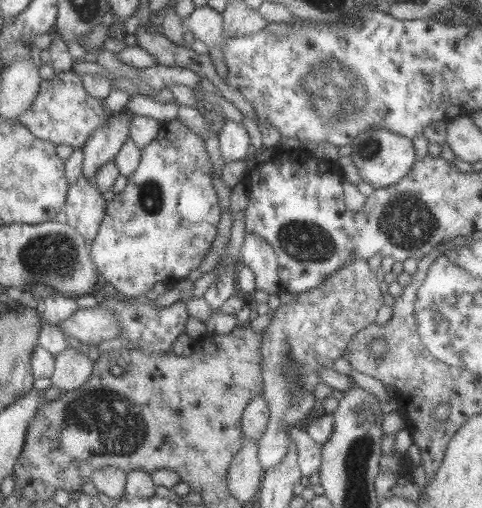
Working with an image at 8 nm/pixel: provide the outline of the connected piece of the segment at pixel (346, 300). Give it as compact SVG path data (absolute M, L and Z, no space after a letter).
M354 257L323 280L318 287L296 294L289 304L280 303L276 309L270 311L271 321L263 332L259 348L263 377L262 395L269 408L267 428L257 443L259 461L265 471L278 466L281 460L284 460L291 444L291 434L288 430L292 426L299 426L307 431L308 426L318 418L318 415L326 414L323 399L316 399L314 395L316 386L323 383L320 378L320 368L334 368L334 360L344 356L350 339L359 330L376 322L383 302L378 279L375 272L370 269L368 261Z

